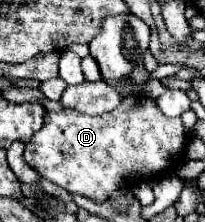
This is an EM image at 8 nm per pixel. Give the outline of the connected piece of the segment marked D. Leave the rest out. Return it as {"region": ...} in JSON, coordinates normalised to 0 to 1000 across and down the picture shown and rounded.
{"region":[[[698,423],[620,432],[561,495],[493,523],[424,523],[376,495],[317,486],[307,505],[229,505],[200,586],[171,595],[161,631],[122,649],[122,730],[200,793],[278,838],[317,847],[346,874],[454,892],[463,910],[512,910],[561,856],[600,847],[610,820],[659,802],[756,802],[854,766],[893,730],[873,712],[902,676],[912,613],[893,595],[883,532],[805,523],[727,441]]]}

